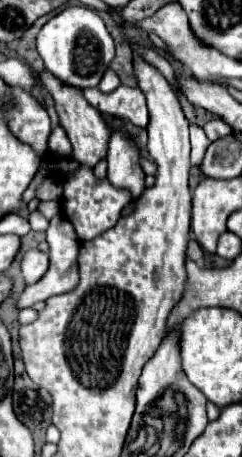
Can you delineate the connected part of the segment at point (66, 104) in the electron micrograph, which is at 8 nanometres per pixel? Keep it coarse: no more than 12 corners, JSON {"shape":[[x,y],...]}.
{"shape":[[47,70],[41,86],[53,96],[73,158],[95,166],[107,156],[109,128],[83,88]]}

